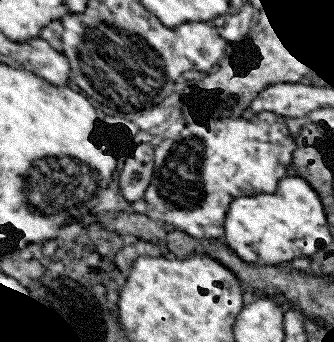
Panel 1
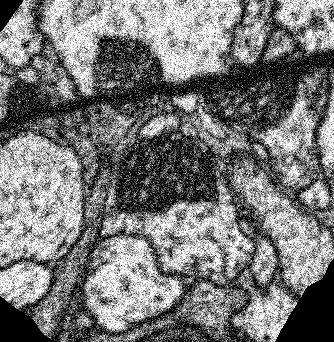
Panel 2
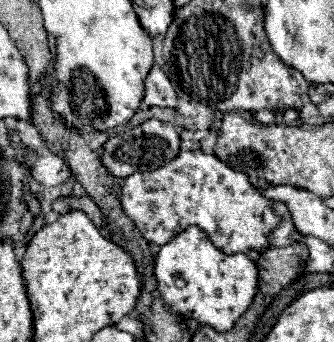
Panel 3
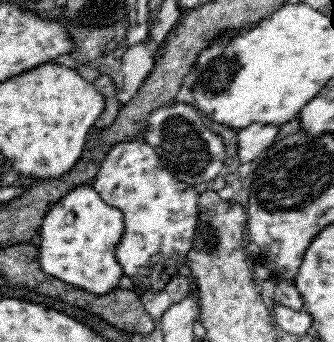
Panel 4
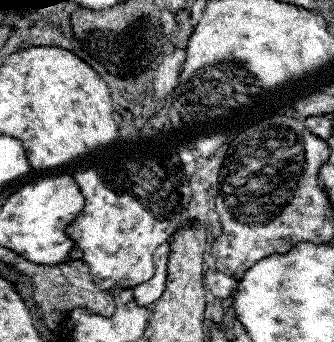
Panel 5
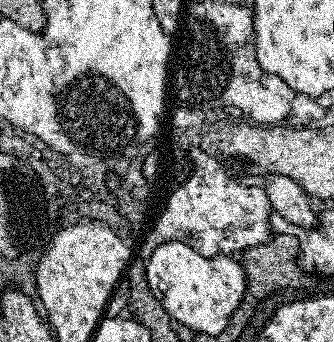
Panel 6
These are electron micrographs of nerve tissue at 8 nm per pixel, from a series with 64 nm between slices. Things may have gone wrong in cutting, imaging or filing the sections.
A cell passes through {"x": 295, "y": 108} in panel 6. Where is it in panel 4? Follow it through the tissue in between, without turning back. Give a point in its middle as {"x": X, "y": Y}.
{"x": 301, "y": 322}

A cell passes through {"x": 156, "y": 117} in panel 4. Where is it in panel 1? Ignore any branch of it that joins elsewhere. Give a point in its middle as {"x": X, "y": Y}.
{"x": 137, "y": 175}

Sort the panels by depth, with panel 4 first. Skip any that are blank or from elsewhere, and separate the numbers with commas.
4, 3, 1, 6, 2, 5

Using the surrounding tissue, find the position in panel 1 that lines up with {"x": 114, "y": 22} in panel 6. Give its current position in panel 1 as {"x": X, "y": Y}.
{"x": 23, "y": 113}

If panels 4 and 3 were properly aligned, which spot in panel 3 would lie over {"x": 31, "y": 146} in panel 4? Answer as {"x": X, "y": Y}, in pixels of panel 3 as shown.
{"x": 102, "y": 299}

